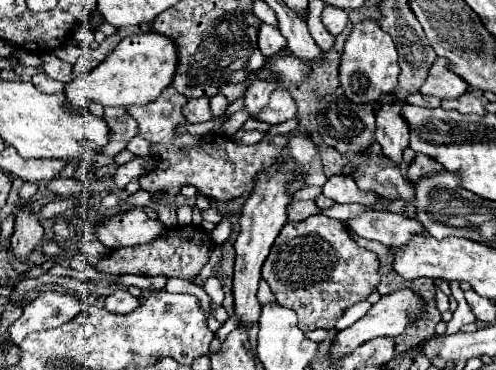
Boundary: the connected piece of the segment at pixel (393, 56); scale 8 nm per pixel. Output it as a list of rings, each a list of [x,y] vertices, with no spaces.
[[[363,21],[353,27],[345,41],[345,49],[341,55],[339,65],[339,81],[345,95],[353,103],[369,103],[377,105],[383,95],[389,95],[397,87],[399,77],[399,63],[397,63],[397,49],[389,37],[375,21]]]

